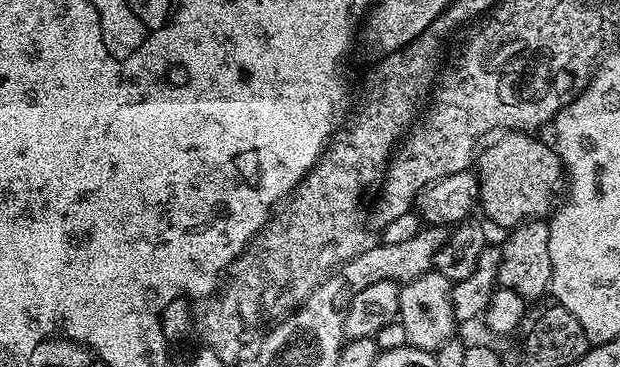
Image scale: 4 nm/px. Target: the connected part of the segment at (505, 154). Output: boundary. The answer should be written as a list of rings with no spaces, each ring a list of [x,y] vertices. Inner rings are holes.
[[[507,131],[497,137],[499,140],[495,144],[487,148],[485,145],[476,160],[480,212],[482,208],[483,214],[492,223],[499,224],[505,230],[513,230],[528,220],[549,217],[555,203],[554,195],[564,184],[564,169],[557,151],[547,141],[546,145],[534,136],[537,135],[530,132]]]

